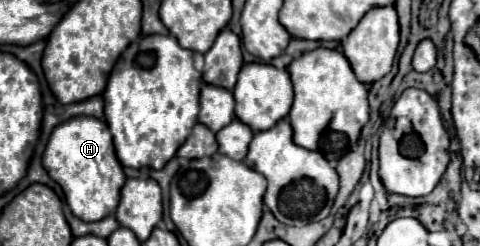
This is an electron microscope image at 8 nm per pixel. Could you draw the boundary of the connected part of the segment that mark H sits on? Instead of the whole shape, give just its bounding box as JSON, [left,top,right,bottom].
[44,117,126,221]

